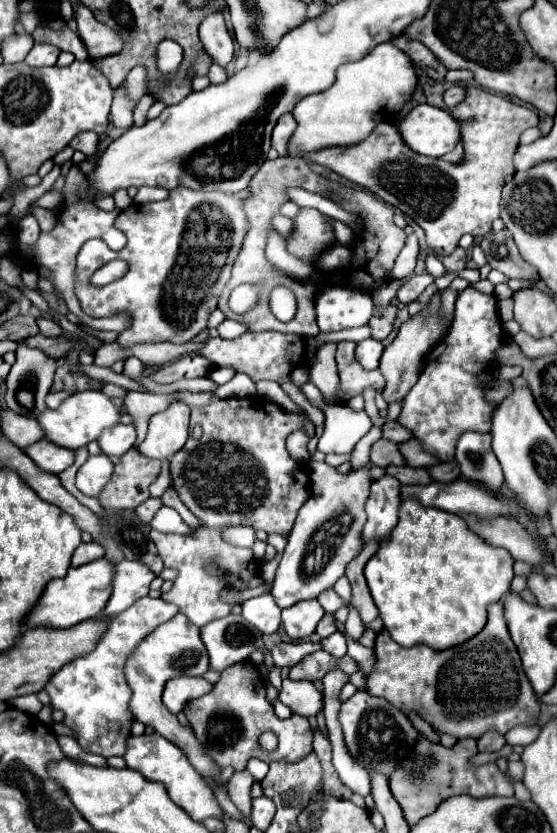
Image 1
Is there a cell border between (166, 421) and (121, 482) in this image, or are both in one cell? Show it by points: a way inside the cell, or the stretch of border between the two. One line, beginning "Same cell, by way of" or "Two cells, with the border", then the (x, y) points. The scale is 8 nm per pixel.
Two cells, with the border (138, 448), (139, 452), (142, 455), (144, 455), (144, 457), (149, 457), (150, 459), (163, 462)

